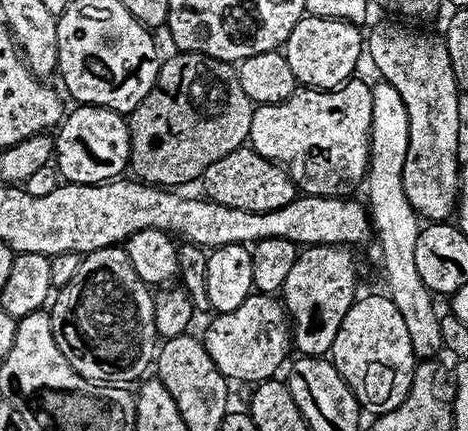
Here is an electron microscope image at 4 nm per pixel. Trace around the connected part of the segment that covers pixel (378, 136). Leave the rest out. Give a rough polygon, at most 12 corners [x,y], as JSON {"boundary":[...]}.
{"boundary":[[371,84],[367,206],[387,294],[417,360],[444,351],[418,277],[421,216],[402,187],[410,125],[394,85]]}

